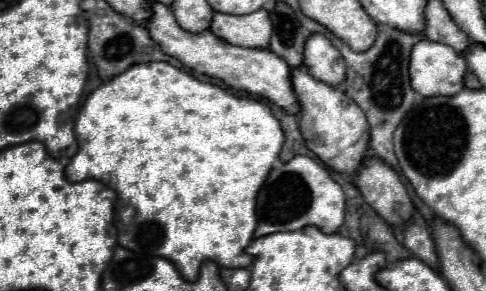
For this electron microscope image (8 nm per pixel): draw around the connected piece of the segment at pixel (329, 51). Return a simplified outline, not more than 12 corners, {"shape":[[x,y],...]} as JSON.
{"shape":[[324,34],[306,40],[304,66],[314,78],[340,86],[342,54]]}

